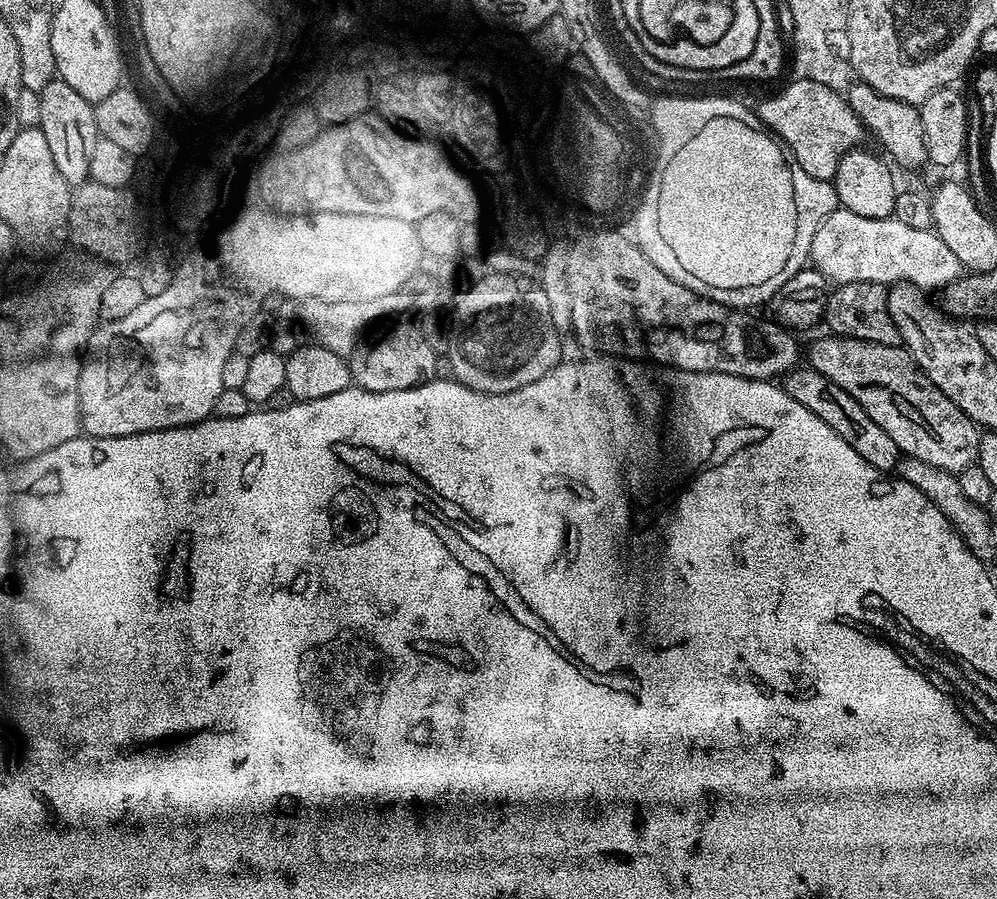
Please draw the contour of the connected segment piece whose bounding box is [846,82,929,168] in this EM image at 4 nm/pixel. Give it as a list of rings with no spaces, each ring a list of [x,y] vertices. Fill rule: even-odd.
[[[853,82],[846,91],[848,105],[858,114],[869,133],[876,135],[877,140],[884,146],[893,165],[901,164],[904,168],[920,168],[929,163],[926,150],[926,130],[922,126],[922,114],[915,104],[907,104],[894,98],[886,98],[874,90],[874,86]]]

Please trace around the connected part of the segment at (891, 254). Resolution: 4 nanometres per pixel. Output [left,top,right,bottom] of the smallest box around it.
[814,207,962,290]

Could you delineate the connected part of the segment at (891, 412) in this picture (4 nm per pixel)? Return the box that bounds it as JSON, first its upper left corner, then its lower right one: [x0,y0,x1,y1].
[807,335,981,474]

